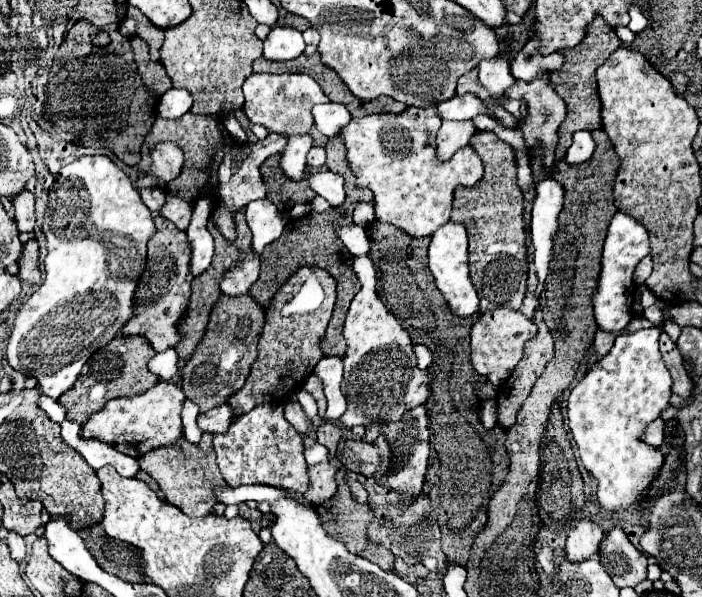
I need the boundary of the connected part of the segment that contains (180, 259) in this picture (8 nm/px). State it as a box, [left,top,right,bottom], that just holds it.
[122,220,194,352]

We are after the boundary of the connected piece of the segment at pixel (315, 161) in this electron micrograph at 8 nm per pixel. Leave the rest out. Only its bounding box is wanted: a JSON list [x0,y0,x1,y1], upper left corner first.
[308,146,326,168]

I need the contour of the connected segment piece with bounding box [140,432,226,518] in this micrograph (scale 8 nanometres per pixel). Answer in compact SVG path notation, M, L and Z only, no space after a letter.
M202 432L200 444L190 444L186 436L180 436L180 440L176 440L176 444L170 444L168 448L146 452L144 456L140 456L140 468L158 482L166 500L190 518L208 516L216 506L216 488L226 486L216 464L216 452L212 448L210 432Z

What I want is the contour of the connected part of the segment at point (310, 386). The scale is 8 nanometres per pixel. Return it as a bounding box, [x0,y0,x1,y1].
[304,376,327,418]

